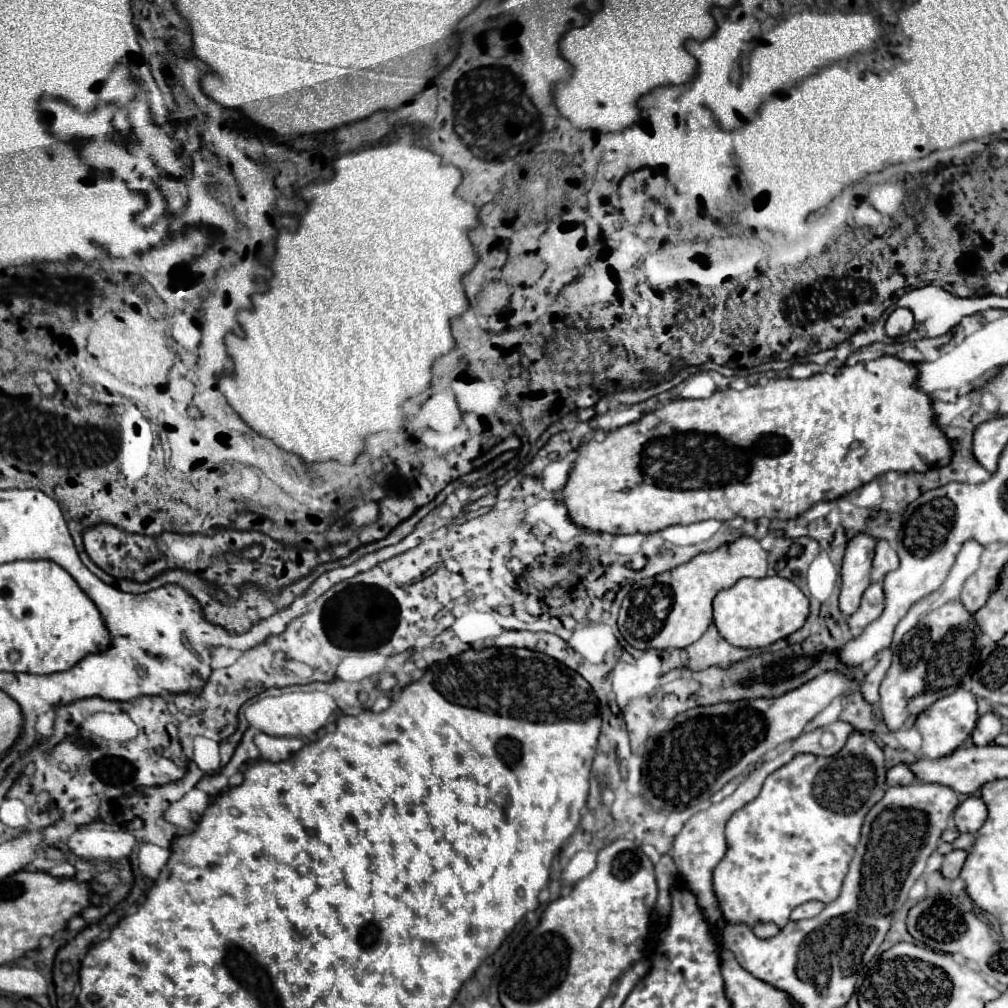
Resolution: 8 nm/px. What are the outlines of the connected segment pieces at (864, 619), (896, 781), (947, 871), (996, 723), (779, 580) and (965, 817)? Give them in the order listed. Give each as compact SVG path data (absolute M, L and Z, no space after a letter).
M874 582L866 588L862 596L860 608L848 618L848 624L852 628L866 628L870 622L874 622L884 610L884 588L882 582Z
M896 764L894 768L888 770L888 776L886 776L888 786L906 786L914 782L916 782L916 774L910 770L908 764Z
M954 850L950 854L944 856L944 864L942 864L942 874L946 878L958 878L962 872L962 866L966 862L966 850Z
M984 714L974 732L972 732L972 740L976 746L988 746L994 742L994 738L1002 732L1002 724L1000 724L1000 716L998 714Z
M766 576L766 578L742 578L738 580L732 588L722 590L716 598L714 598L714 624L718 628L718 632L722 634L722 638L726 638L726 642L730 642L732 646L738 648L766 648L782 638L788 638L790 634L798 632L810 612L810 602L804 596L804 592L790 580L782 578L782 576Z
M970 796L954 810L952 818L954 818L954 824L958 826L960 832L976 834L982 828L982 824L986 822L988 810L986 810L986 804L980 796Z

